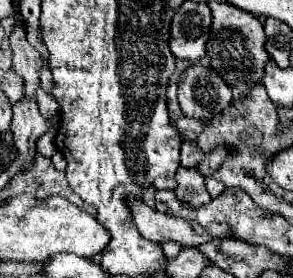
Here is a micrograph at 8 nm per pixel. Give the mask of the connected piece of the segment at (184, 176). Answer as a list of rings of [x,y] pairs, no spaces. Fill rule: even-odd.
[[[179,168],[175,174],[177,186],[175,186],[175,196],[179,202],[189,204],[193,208],[199,208],[207,202],[211,202],[211,196],[205,188],[205,178],[197,168]]]

